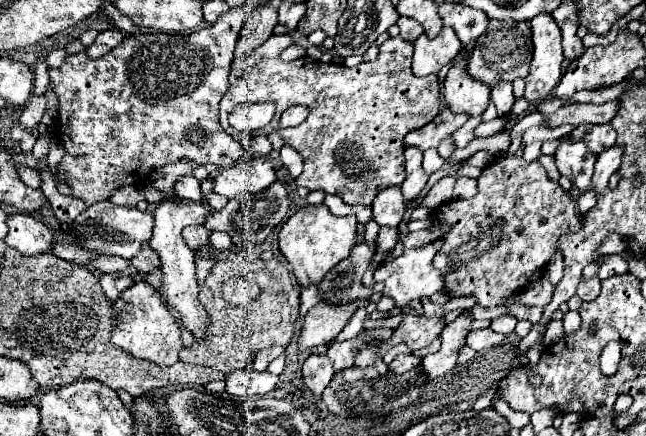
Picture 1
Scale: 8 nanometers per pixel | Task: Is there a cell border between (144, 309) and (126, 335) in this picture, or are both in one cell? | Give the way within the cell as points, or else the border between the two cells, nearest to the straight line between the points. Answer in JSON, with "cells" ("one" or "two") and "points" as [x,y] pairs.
{"cells":"one","points":[[142,323]]}

